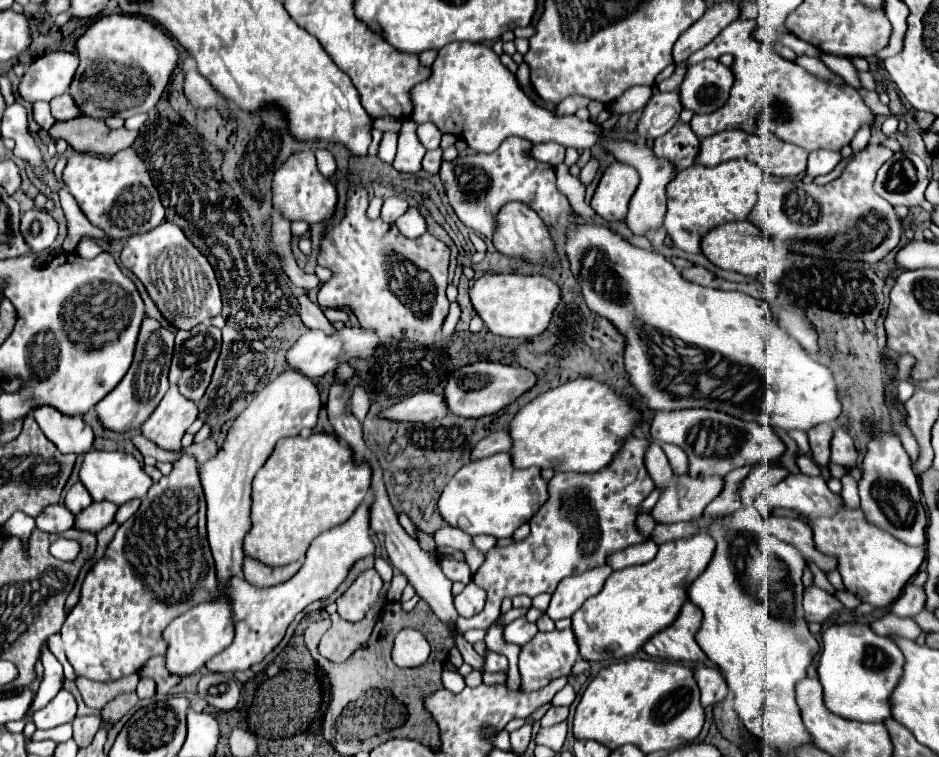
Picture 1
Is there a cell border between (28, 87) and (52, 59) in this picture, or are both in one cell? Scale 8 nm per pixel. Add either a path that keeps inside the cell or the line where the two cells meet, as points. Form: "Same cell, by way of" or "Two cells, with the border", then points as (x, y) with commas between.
Same cell, by way of (48, 78)

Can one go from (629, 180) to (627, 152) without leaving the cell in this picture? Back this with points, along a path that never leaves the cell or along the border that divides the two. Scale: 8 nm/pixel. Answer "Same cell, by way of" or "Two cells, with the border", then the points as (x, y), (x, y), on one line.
Two cells, with the border (618, 161), (636, 168), (640, 176), (639, 187), (629, 202), (625, 220)

